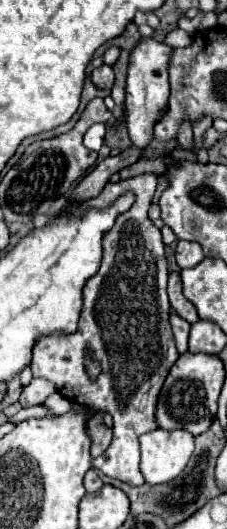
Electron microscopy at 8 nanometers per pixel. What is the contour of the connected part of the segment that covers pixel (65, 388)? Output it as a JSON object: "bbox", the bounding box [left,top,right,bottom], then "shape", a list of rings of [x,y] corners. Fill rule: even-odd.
{"bbox":[31,174,179,486],"shape":[[[153,174],[135,176],[131,180],[121,180],[117,184],[109,182],[97,198],[89,200],[87,204],[83,204],[81,210],[77,210],[77,214],[81,216],[85,208],[101,208],[107,202],[113,202],[125,190],[133,190],[137,196],[135,204],[115,220],[115,226],[111,228],[111,232],[107,232],[107,238],[103,238],[103,262],[99,272],[83,288],[83,316],[79,318],[77,332],[71,336],[49,336],[39,340],[39,344],[35,344],[33,348],[33,362],[31,362],[33,378],[45,378],[53,382],[57,392],[69,398],[71,402],[87,404],[87,406],[93,406],[95,410],[109,412],[113,416],[113,442],[103,456],[93,460],[93,468],[129,486],[143,484],[143,476],[139,472],[139,436],[157,428],[157,422],[155,422],[157,396],[171,366],[179,358],[173,332],[169,326],[171,306],[167,298],[169,272],[167,272],[167,260],[165,260],[165,244],[161,240],[161,232],[153,226],[153,222],[147,216],[147,210],[155,194],[155,186],[157,186],[157,176]],[[85,352],[95,356],[95,360],[99,360],[103,366],[103,372],[97,380],[91,380],[85,372],[85,364],[83,364]]]}

